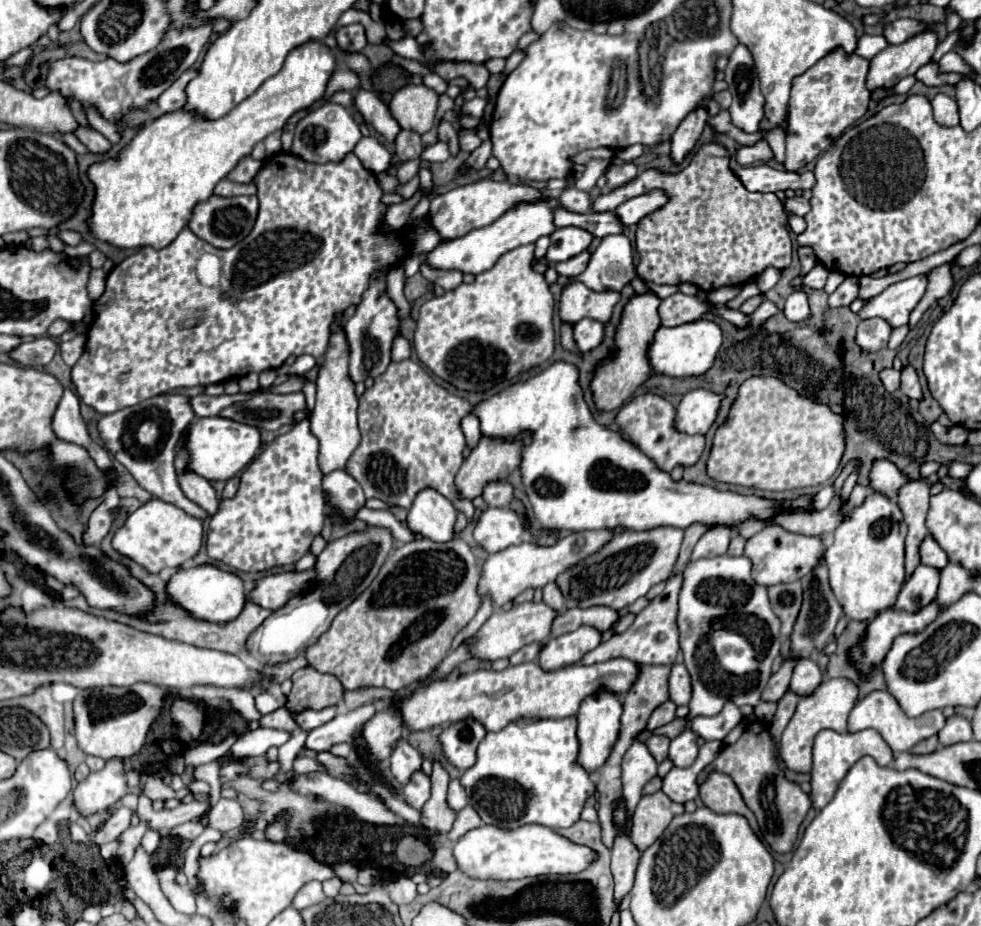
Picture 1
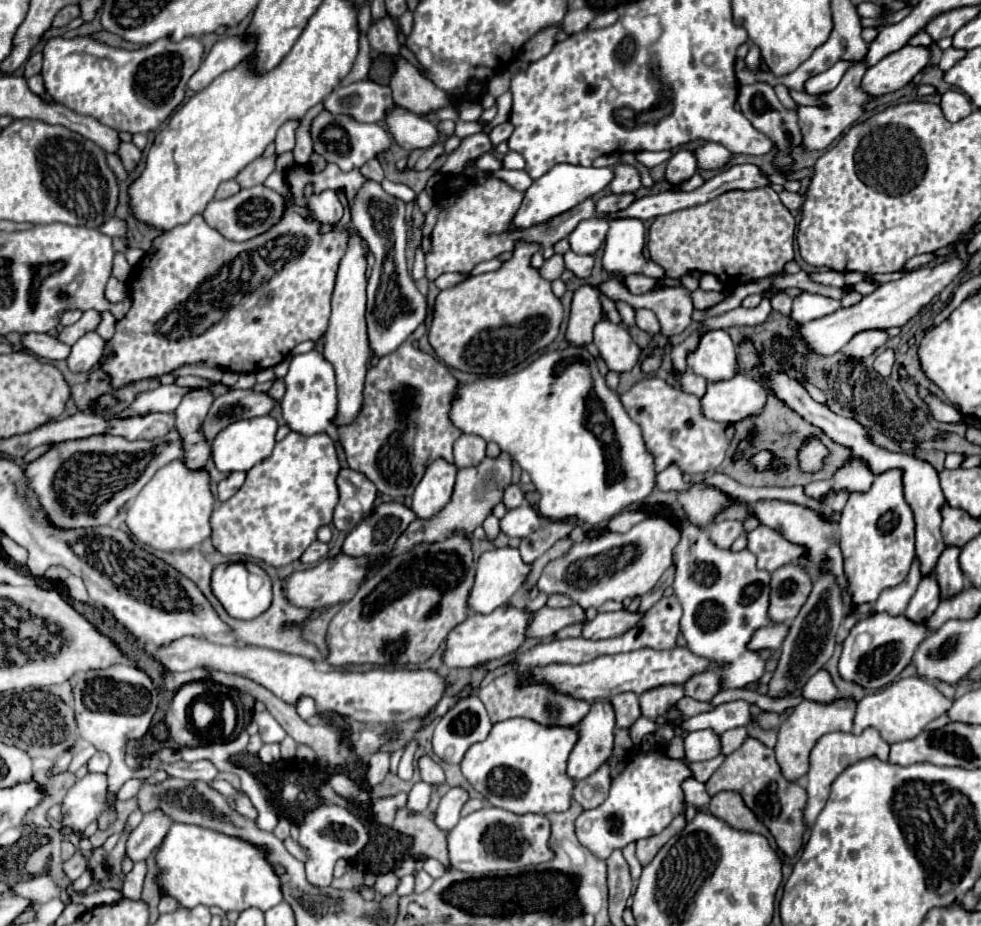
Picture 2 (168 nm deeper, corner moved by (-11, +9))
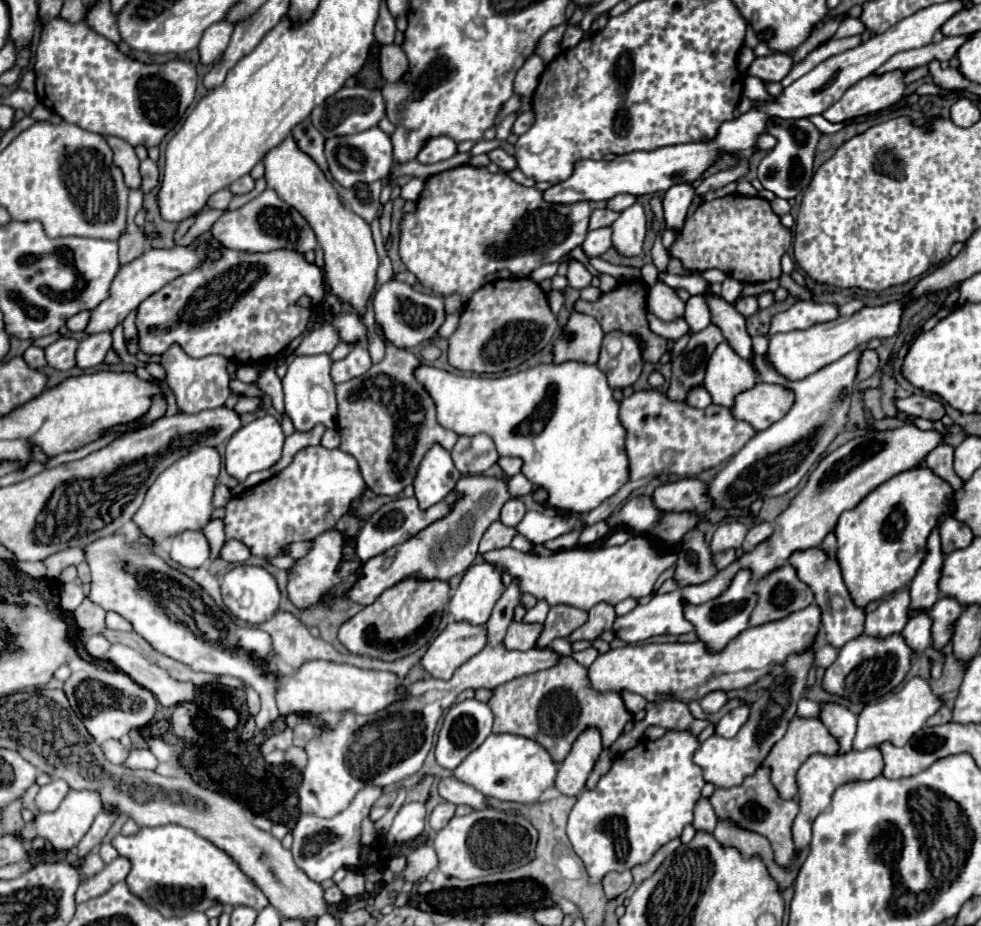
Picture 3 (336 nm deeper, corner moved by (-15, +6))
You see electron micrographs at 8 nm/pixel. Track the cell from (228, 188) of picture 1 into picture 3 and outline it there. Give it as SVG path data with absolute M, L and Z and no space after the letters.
M224 188L224 190L216 192L216 194L212 194L212 198L208 200L208 206L210 206L210 208L216 208L216 210L226 210L226 208L230 206L232 196L234 196L234 194L232 194L228 188Z

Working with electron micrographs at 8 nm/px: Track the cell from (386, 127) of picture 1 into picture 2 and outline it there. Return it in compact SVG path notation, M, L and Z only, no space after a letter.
M406 109L392 111L386 117L386 121L388 121L390 133L398 141L398 145L404 147L406 151L430 149L438 143L438 129L430 121L410 113Z

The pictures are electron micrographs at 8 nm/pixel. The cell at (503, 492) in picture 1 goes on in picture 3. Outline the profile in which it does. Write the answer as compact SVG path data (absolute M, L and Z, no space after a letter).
M510 498L504 508L502 508L502 514L500 514L500 522L506 524L506 526L516 526L526 514L526 508L524 508L524 502L520 498Z

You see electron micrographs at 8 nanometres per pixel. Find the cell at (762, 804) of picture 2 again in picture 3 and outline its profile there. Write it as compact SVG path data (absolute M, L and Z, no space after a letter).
M758 766L758 770L752 776L746 776L746 780L740 786L734 788L716 788L714 794L710 796L710 804L714 806L714 812L718 818L732 818L738 826L744 826L746 830L758 832L766 836L772 844L774 858L780 866L790 868L794 866L798 858L798 850L792 838L792 824L794 818L798 816L798 802L796 800L784 800L778 796L778 790L774 788L770 780L770 768L768 766Z

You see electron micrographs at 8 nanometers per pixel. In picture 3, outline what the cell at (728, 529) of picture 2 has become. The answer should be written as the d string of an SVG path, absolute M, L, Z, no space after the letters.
M740 520L720 524L712 536L712 542L710 542L712 552L724 552L728 548L738 550L746 538L746 532L748 532L748 526L742 524Z

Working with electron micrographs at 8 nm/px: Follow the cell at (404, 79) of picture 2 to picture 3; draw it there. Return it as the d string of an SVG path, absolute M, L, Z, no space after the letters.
M396 44L382 46L382 50L380 50L380 72L382 72L386 82L390 82L390 84L400 82L408 70L410 70L410 64L408 64L408 58L400 46L396 46Z

